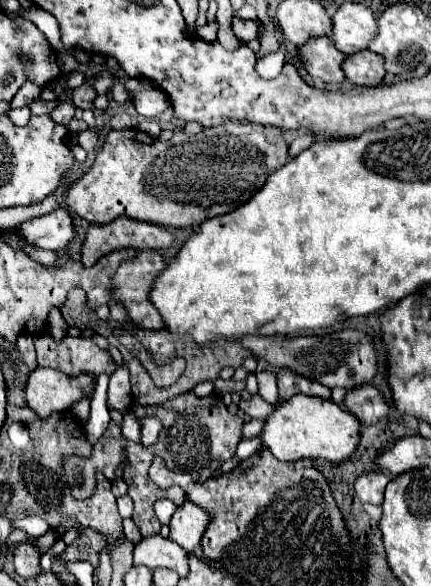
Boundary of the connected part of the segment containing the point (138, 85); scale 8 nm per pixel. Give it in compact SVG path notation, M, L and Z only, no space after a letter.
M126 79L124 87L128 91L128 97L130 97L134 109L142 117L156 117L158 113L162 113L164 109L170 107L166 95L150 83L142 83L138 79Z

